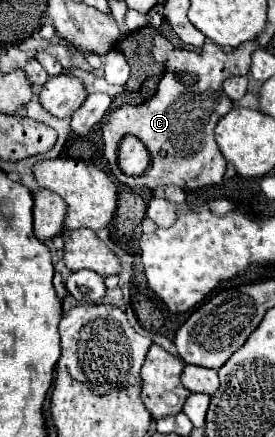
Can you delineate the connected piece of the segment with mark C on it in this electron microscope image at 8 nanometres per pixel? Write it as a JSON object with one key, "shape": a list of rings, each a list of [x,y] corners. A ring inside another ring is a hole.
{"shape":[[[156,34],[152,54],[154,60],[166,68],[162,80],[158,82],[156,96],[140,106],[122,106],[110,112],[108,122],[102,126],[104,158],[108,160],[112,174],[130,188],[146,186],[154,190],[158,186],[174,184],[182,190],[196,190],[222,184],[226,160],[216,146],[214,126],[224,114],[232,110],[232,100],[226,98],[222,82],[230,76],[246,76],[250,72],[250,56],[258,48],[258,40],[248,40],[230,52],[224,52],[216,44],[204,44],[202,52],[198,54],[194,50],[172,48],[166,36]],[[126,134],[136,136],[152,156],[152,166],[144,176],[126,176],[118,168],[118,144]],[[160,150],[168,150],[168,154],[160,158]]]}

